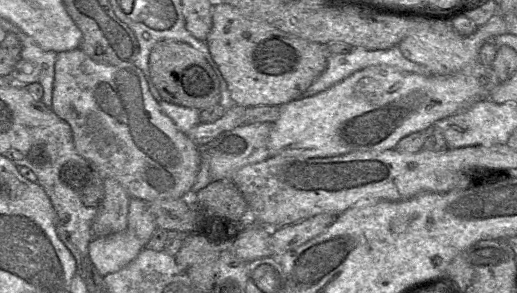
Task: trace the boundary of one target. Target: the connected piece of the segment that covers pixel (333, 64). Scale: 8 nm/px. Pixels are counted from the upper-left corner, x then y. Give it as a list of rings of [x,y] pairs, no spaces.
[[[398,46],[385,50],[354,47],[346,54],[328,53],[325,71],[310,85],[302,97],[311,97],[370,66],[389,66],[407,73],[431,76],[431,71],[406,59]]]

